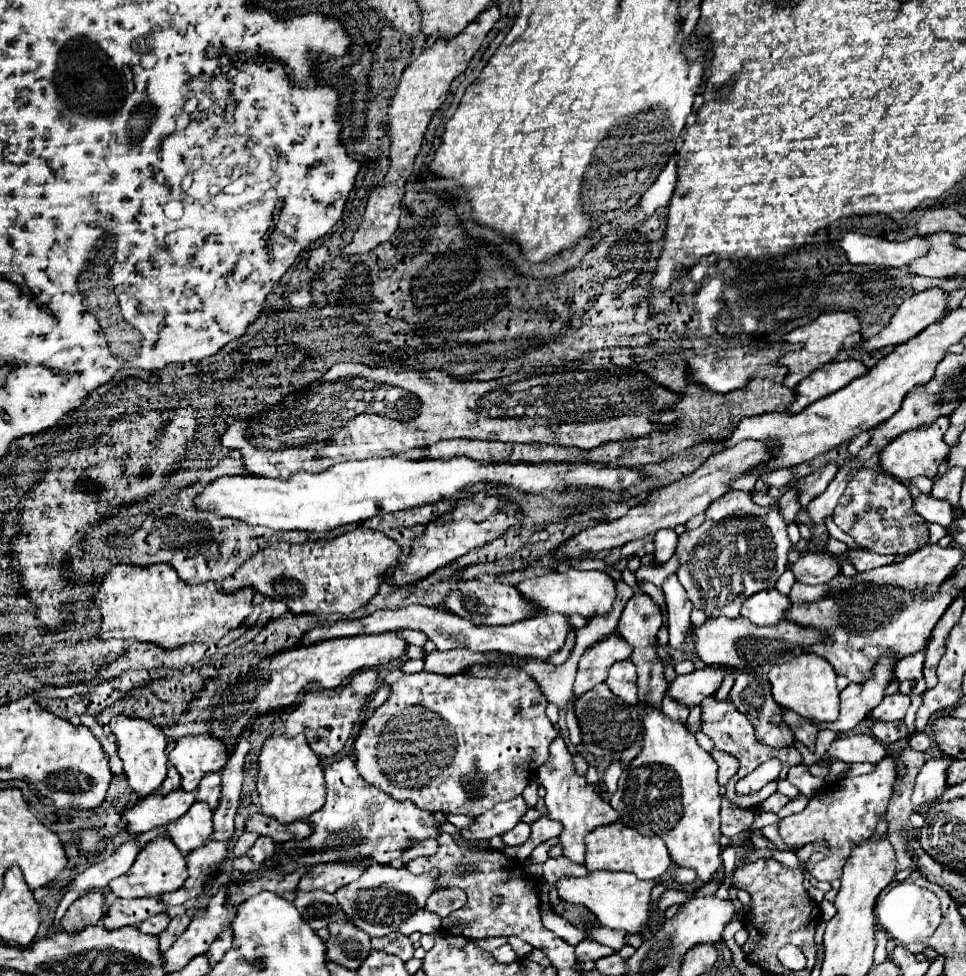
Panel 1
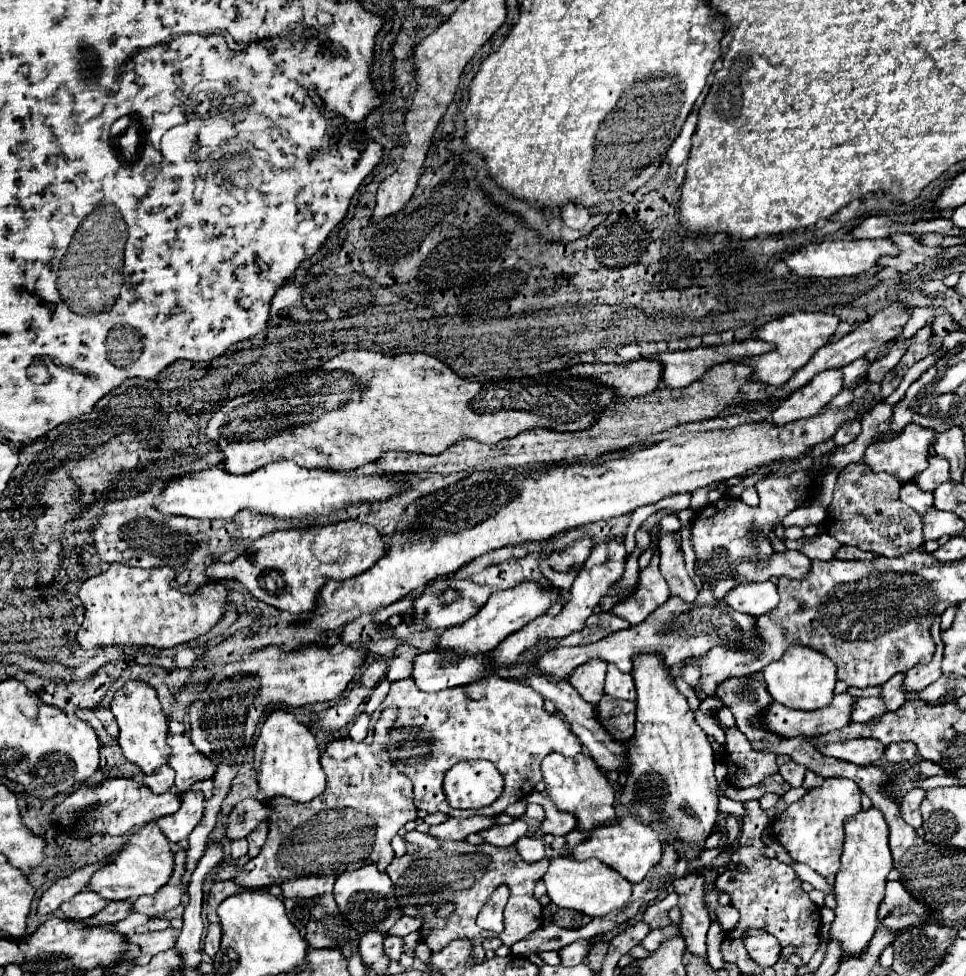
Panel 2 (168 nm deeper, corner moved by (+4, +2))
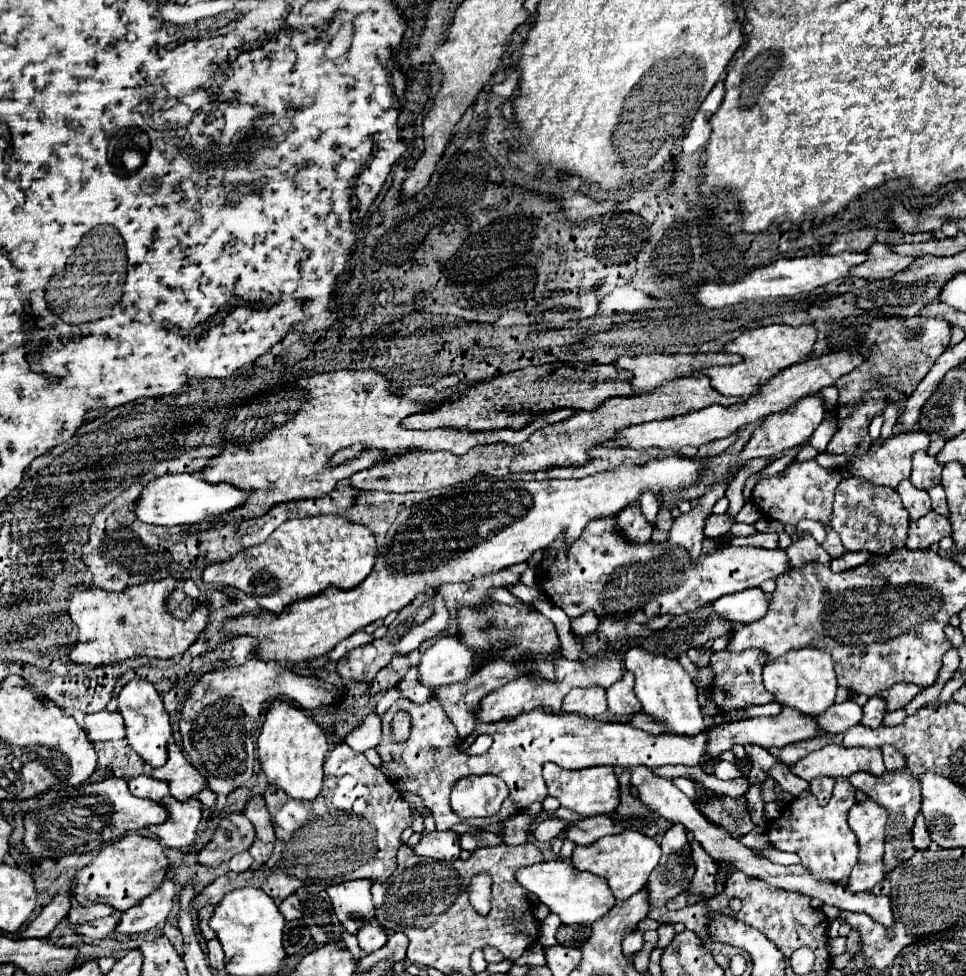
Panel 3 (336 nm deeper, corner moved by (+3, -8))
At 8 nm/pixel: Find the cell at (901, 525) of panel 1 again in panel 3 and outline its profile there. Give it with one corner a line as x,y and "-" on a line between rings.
849,476
835,490
831,528
841,536
845,550
851,552
869,550
873,554
889,554
889,550
905,546
909,530
909,514
893,488
875,486
865,478

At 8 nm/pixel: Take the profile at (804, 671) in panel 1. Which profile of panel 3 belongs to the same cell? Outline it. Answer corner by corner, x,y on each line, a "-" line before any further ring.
799,648
789,650
787,654
769,660
763,668
763,684
779,704
799,710
807,716
817,716
825,712
835,702
837,676
833,670
833,658
829,652
819,648

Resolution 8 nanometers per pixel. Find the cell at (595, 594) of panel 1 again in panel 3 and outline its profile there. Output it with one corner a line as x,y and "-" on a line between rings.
457,636
437,640
419,662
419,682
427,688
461,682
473,676
473,654
457,642

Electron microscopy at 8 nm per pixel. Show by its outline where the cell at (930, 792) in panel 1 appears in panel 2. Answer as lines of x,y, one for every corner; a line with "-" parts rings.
914,788
914,790
910,790
910,792
902,798
902,802
900,802
902,812
904,812
904,822
910,824
912,828
918,828
918,826
922,824
922,816
920,816
920,802
924,800
924,796
926,796
924,790

